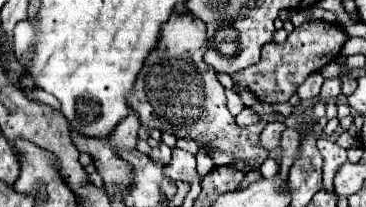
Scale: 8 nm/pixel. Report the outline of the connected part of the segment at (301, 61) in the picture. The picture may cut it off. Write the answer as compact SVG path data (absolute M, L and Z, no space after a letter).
M322 20L304 22L302 26L294 28L292 34L288 34L284 44L266 44L262 48L262 58L258 64L240 70L240 74L234 74L232 78L234 92L240 94L240 90L248 90L260 102L268 102L268 104L288 102L290 96L296 94L296 88L308 78L308 74L320 70L322 66L338 58L346 40L348 34L338 24L330 24Z

